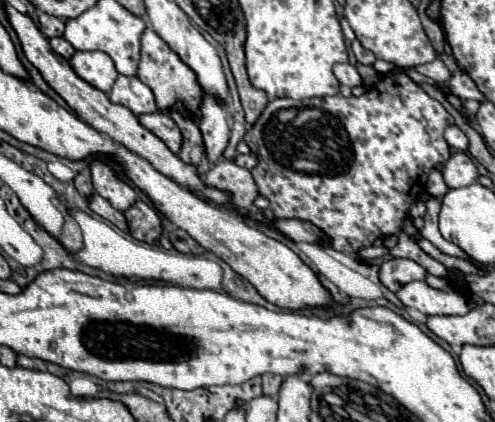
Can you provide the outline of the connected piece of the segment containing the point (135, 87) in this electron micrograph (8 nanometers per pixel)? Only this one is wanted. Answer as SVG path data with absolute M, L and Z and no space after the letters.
M119 76L115 80L111 92L109 92L109 100L129 108L135 116L141 116L141 114L157 110L151 88L145 86L143 82L139 82L137 76L133 76L133 78Z

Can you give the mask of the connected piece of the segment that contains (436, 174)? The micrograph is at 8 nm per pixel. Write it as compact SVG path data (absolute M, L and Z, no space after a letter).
M435 168L431 170L431 174L429 174L429 178L427 178L427 192L429 192L431 196L435 196L435 198L441 198L441 196L447 192L447 184L445 184L441 172L435 170Z

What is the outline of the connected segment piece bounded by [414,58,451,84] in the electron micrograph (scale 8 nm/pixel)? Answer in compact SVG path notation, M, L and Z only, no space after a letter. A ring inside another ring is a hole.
M439 58L435 62L431 62L431 64L417 66L414 69L421 74L425 74L425 76L429 76L429 78L433 78L439 84L443 84L443 82L447 82L451 78L451 72L445 68L445 64Z

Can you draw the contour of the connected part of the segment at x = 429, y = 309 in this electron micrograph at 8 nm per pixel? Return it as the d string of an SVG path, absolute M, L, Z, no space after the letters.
M409 282L399 292L397 298L407 308L417 308L425 316L433 314L467 314L471 310L471 300L467 294L461 294L457 290L443 292L437 288L431 288L427 282Z

